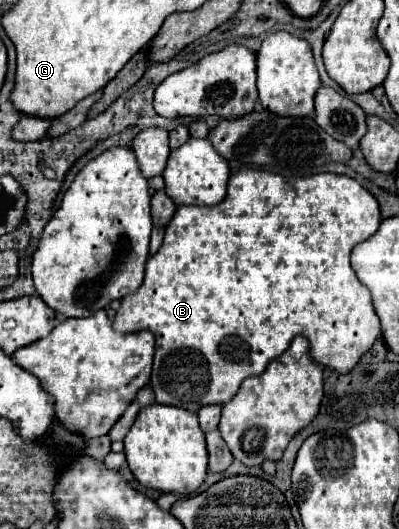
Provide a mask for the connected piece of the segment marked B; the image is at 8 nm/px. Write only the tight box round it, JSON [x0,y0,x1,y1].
[113,169,381,411]

